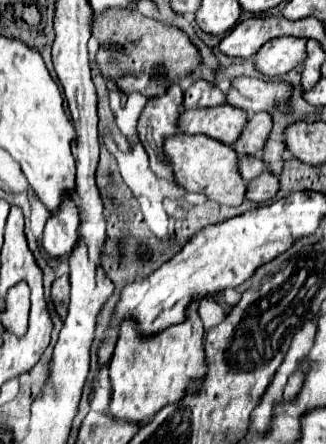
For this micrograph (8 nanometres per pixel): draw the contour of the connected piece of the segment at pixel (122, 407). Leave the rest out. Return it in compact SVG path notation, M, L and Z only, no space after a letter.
M191 301L191 309L187 309L187 321L179 325L169 325L163 333L155 337L139 337L139 329L131 325L131 321L123 321L119 329L119 341L115 345L109 375L113 397L109 405L109 413L113 417L145 423L151 419L163 405L179 401L185 395L187 385L195 377L203 377L205 357L203 357L203 323L197 313L199 301Z

